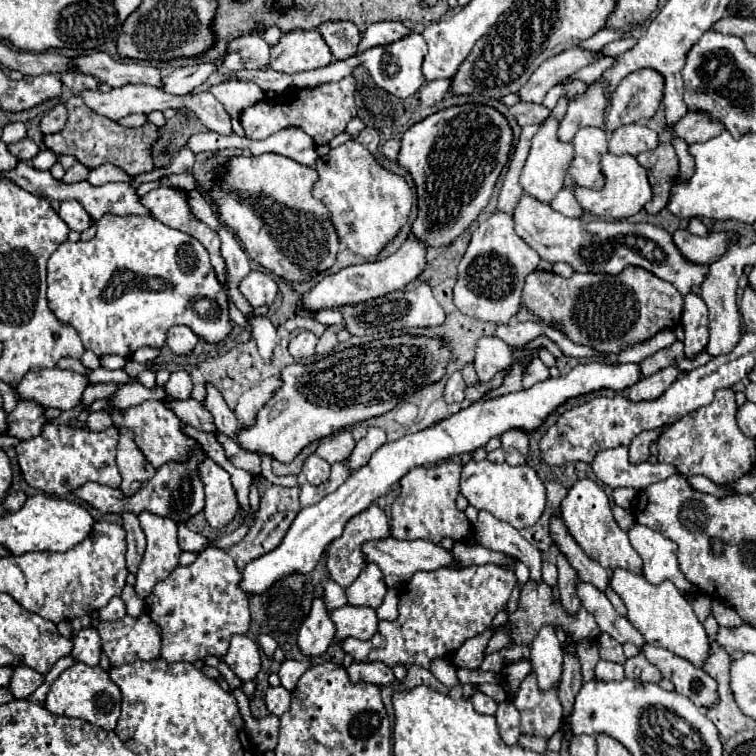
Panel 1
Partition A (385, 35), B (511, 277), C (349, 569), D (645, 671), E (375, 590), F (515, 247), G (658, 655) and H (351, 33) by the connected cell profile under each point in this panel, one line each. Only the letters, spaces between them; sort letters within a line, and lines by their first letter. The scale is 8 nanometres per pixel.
A
B F
C
D
E
G
H

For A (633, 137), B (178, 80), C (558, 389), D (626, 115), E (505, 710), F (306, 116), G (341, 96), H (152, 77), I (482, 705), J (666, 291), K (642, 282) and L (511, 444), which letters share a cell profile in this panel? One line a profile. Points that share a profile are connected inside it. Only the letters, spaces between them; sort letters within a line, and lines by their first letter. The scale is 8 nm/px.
A
B
C
D
E
F G
H
I
J K
L

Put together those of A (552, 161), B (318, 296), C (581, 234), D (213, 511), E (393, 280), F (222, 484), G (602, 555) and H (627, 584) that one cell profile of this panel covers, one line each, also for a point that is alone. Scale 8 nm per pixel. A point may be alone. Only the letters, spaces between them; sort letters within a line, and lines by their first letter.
A
B E
C
D F
G
H

